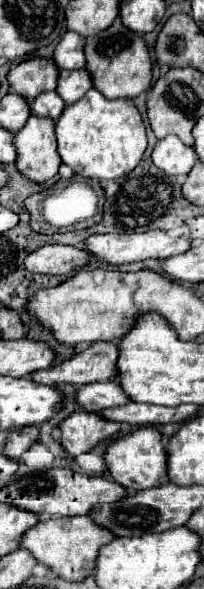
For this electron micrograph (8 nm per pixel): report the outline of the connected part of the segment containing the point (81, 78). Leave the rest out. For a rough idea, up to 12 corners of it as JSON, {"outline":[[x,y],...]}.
{"outline":[[86,69],[60,71],[56,91],[70,105],[92,89]]}

